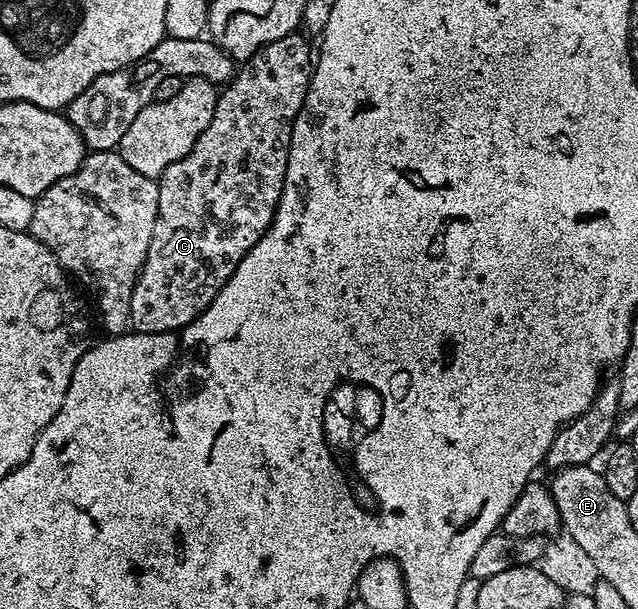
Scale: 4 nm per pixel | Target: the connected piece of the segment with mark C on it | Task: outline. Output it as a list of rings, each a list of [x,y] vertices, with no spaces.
[[[293,32],[243,59],[231,82],[219,91],[214,120],[206,124],[206,132],[198,136],[194,148],[190,148],[182,160],[170,164],[170,168],[160,173],[158,220],[154,224],[154,236],[144,266],[134,284],[134,296],[130,296],[128,321],[135,333],[161,334],[180,330],[193,322],[212,305],[214,296],[218,296],[226,280],[230,280],[242,256],[246,256],[267,232],[282,196],[294,120],[312,81],[314,46],[307,40],[303,33]]]

